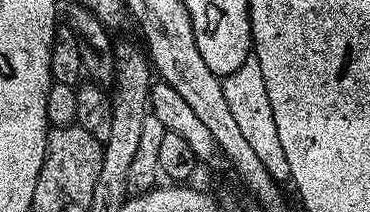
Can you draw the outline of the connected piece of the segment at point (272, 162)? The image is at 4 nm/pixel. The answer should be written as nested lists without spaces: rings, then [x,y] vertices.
[[[250,53],[247,61],[235,69],[235,73],[224,76],[221,84],[223,93],[227,97],[227,105],[231,108],[231,117],[239,125],[243,137],[247,137],[251,149],[255,149],[259,161],[271,173],[271,177],[278,184],[285,185],[291,180],[291,168],[287,166],[287,156],[283,154],[283,145],[279,142],[279,132],[275,130],[275,117],[271,113],[271,100],[267,98],[267,85],[263,81],[263,68],[259,66],[256,55]]]

